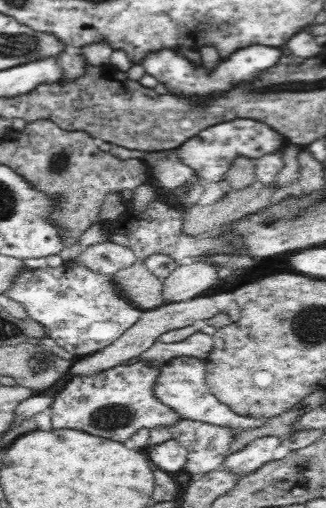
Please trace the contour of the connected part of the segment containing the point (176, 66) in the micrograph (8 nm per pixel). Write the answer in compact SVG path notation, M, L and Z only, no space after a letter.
M246 47L242 51L236 51L232 57L222 61L214 73L206 73L203 65L199 68L192 65L188 59L180 57L178 53L164 49L164 51L154 51L150 57L144 57L139 63L145 68L145 73L156 78L156 81L163 83L169 93L176 94L196 94L200 99L206 98L210 93L226 93L234 81L250 81L250 77L258 77L262 71L278 65L280 61L280 51L274 47Z

